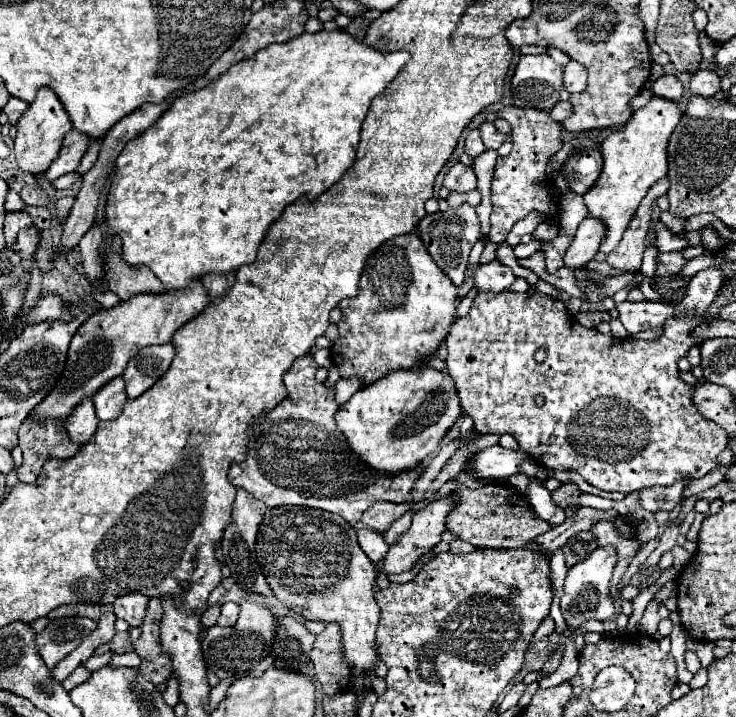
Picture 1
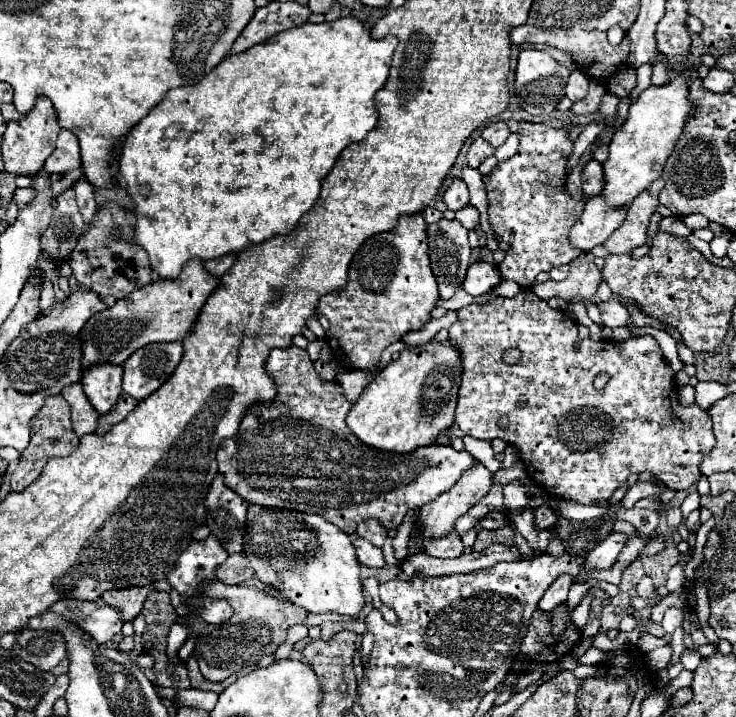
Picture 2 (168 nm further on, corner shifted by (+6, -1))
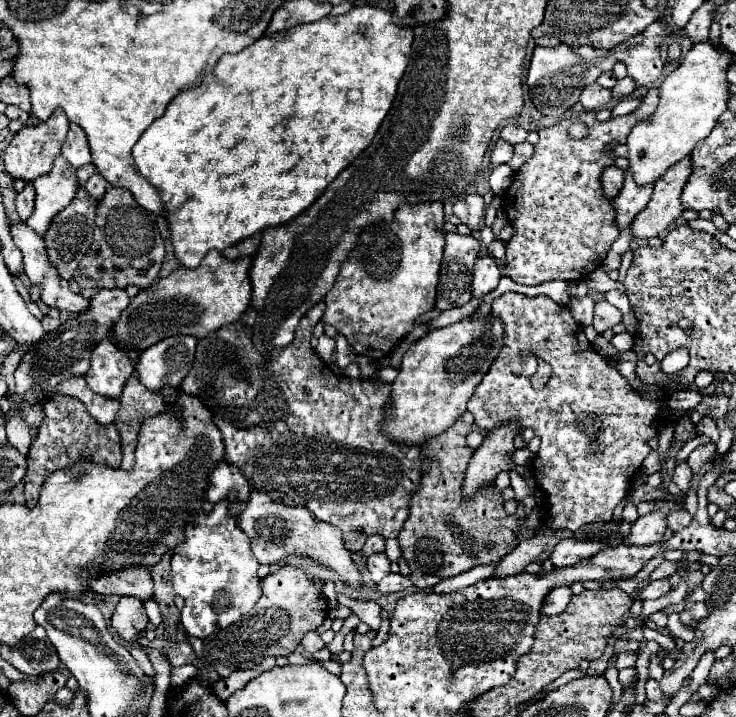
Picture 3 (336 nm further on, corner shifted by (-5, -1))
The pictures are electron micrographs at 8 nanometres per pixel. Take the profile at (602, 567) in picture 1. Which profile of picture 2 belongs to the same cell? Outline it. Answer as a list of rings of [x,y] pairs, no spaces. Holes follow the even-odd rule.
[[[609,534],[595,550],[589,552],[589,556],[585,558],[585,564],[581,566],[579,574],[575,578],[583,578],[589,576],[595,570],[607,570],[615,564],[621,548],[625,544],[625,536],[623,534]]]

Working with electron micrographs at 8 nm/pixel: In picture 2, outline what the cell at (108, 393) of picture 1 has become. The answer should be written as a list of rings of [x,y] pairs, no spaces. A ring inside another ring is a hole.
[[[113,364],[91,366],[85,370],[81,378],[83,390],[101,416],[111,412],[111,408],[117,404],[117,398],[121,398],[121,376],[123,368]]]

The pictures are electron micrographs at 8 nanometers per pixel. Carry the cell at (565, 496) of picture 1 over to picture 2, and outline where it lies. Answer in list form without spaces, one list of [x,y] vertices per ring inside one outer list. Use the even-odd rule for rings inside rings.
[[[539,506],[539,508],[535,508],[535,524],[543,530],[543,528],[547,528],[547,526],[553,526],[553,524],[557,524],[557,514],[555,514],[555,510],[553,508],[549,508],[549,506]]]

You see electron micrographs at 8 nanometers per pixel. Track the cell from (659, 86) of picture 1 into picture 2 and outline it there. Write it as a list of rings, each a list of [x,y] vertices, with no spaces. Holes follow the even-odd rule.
[[[657,62],[657,64],[653,64],[653,78],[651,78],[651,84],[655,86],[661,86],[661,84],[665,84],[665,82],[669,82],[669,72],[667,72],[667,64],[663,64],[663,62]]]

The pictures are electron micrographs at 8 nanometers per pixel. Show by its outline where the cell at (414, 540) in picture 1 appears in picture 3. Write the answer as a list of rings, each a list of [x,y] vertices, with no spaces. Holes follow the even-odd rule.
[[[514,418],[484,436],[482,446],[474,452],[466,470],[466,478],[464,478],[466,496],[474,496],[476,490],[480,490],[482,486],[488,486],[502,470],[513,469],[522,477],[530,472],[526,466],[512,463],[512,454],[516,450],[514,438],[520,434],[518,426],[520,424]]]

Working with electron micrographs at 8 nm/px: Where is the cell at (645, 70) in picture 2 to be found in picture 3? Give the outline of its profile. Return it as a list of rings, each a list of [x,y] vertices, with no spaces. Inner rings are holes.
[[[652,88],[642,98],[642,106],[634,110],[632,114],[610,118],[606,122],[598,122],[594,112],[582,112],[582,122],[590,128],[590,134],[584,140],[570,140],[568,138],[568,126],[572,122],[578,122],[580,116],[564,118],[558,124],[540,130],[540,140],[536,144],[534,156],[514,174],[514,182],[508,188],[508,194],[504,194],[504,210],[510,220],[510,226],[514,228],[514,236],[506,242],[506,268],[504,274],[520,284],[542,284],[548,280],[564,280],[564,282],[580,282],[590,272],[602,266],[612,242],[618,238],[620,230],[616,226],[616,214],[612,200],[606,198],[600,174],[606,166],[614,164],[616,154],[608,152],[606,146],[610,144],[624,144],[630,130],[642,122],[644,118],[650,118],[658,106],[658,90]]]

